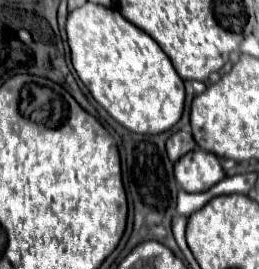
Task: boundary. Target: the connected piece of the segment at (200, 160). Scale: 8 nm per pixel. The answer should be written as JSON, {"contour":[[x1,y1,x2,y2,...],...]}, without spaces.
{"contour":[[196,149,186,153,174,167,176,181,188,193,208,191,212,185,226,177,220,159,208,151]]}

